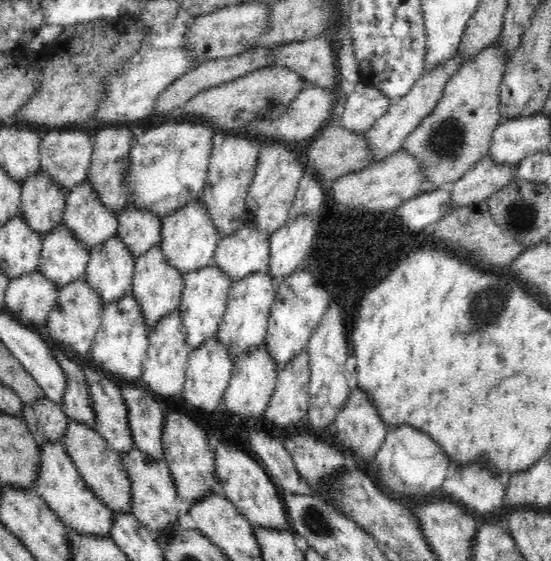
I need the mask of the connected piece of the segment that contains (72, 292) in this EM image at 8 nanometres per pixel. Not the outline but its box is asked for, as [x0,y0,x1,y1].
[42,278,104,356]

